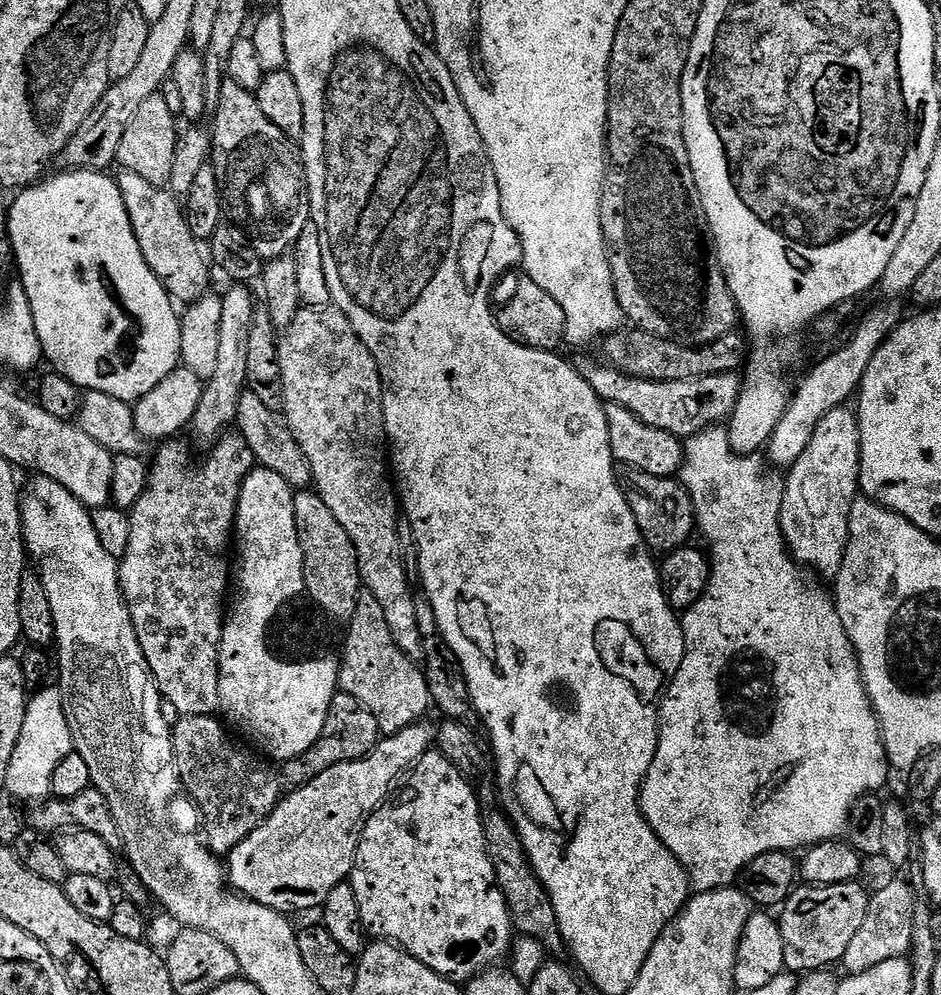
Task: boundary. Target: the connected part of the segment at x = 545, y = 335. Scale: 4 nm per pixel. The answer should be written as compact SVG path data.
M523 270L508 272L501 280L499 277L490 293L490 303L496 323L508 336L545 350L559 349L560 339L565 339L562 306L558 306L558 302Z

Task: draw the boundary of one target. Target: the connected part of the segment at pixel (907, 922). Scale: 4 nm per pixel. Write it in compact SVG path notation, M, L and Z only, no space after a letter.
M892 880L884 884L875 893L871 893L866 918L858 929L858 934L846 946L846 954L842 961L845 973L870 970L870 966L878 966L878 962L886 962L890 958L904 958L912 948L912 935L916 932L916 896L912 888L904 880Z

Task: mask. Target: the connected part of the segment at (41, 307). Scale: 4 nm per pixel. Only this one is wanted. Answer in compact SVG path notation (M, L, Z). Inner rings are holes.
M64 170L61 176L53 180L33 183L15 193L8 206L8 233L12 239L12 249L16 255L16 271L22 286L26 290L26 298L32 311L31 329L36 333L36 343L39 351L53 364L55 371L65 376L68 383L80 390L110 394L125 402L135 402L142 399L162 378L166 378L173 370L181 367L180 351L182 350L181 313L162 282L146 266L146 258L142 258L142 250L138 246L138 238L134 238L134 230L130 226L130 214L126 210L126 202L122 202L122 194L118 190L115 179L111 175L103 176L100 172L90 170Z

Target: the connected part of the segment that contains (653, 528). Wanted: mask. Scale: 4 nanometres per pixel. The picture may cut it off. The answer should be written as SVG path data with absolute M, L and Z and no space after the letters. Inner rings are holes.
M620 464L616 468L616 482L624 491L626 502L634 514L634 522L638 522L638 530L649 549L671 550L687 545L691 541L688 539L691 538L692 532L694 536L696 512L692 508L688 489L679 479L650 474L629 464Z

